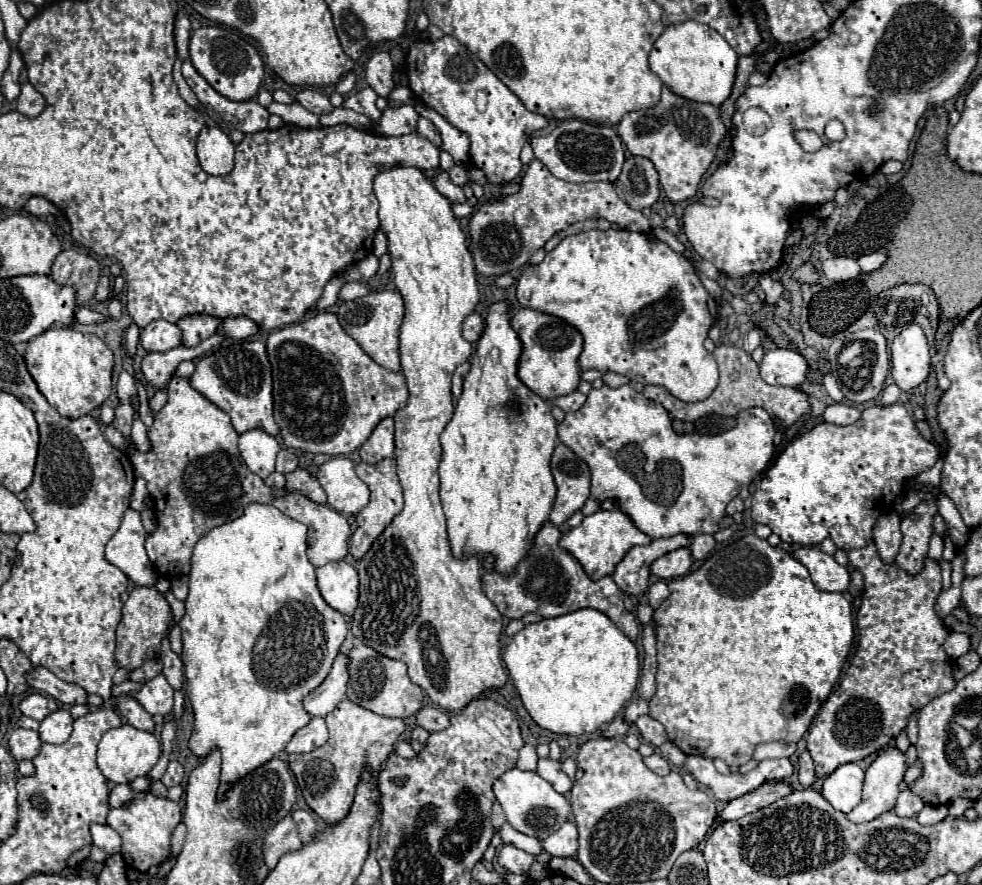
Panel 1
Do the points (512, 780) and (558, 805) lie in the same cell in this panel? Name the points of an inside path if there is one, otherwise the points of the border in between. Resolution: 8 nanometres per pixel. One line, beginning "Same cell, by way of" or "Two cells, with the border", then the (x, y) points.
Same cell, by way of (535, 796)

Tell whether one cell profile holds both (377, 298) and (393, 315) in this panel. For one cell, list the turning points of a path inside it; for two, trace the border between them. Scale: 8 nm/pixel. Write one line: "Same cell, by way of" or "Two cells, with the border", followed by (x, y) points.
Same cell, by way of (398, 306)

